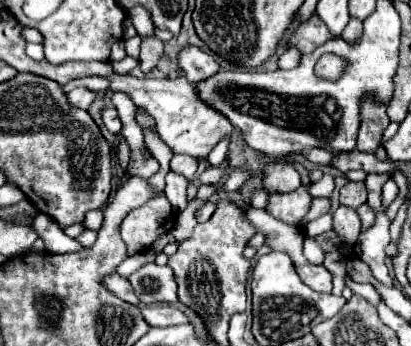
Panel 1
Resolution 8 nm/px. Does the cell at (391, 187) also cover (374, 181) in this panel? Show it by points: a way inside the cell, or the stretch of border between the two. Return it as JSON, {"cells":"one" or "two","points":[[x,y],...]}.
{"cells":"two","points":[[386,209],[383,206],[382,201],[382,187],[383,184],[390,179]]}

